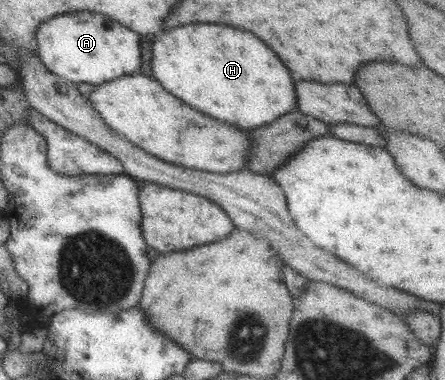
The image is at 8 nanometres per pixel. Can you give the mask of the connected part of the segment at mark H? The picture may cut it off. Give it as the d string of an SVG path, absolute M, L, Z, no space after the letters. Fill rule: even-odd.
M185 24L161 34L153 42L153 78L181 102L193 106L195 110L227 122L239 128L257 128L296 109L295 84L285 68L285 64L275 56L275 52L261 42L255 34L245 30L235 30L231 26L217 24Z

